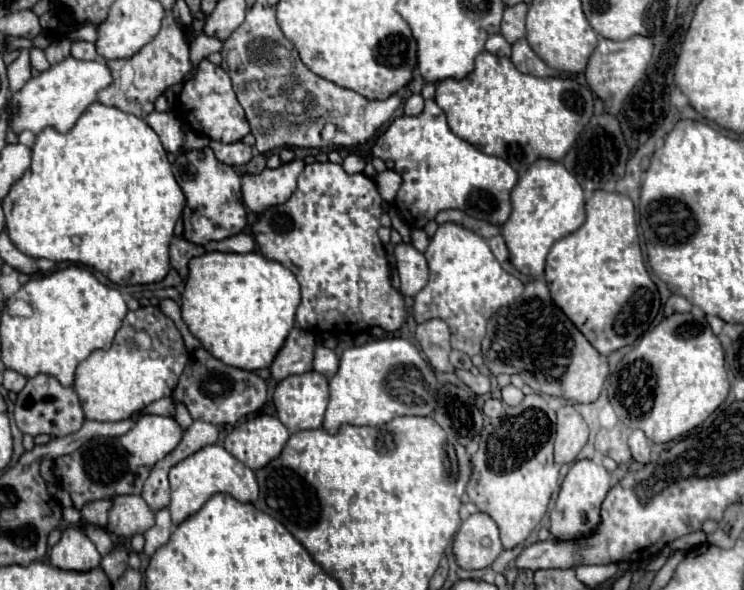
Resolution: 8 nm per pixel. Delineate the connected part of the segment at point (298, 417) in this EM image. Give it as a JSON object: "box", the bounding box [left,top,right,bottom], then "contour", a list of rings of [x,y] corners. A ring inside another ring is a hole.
{"box":[274,372,328,432],"contour":[[[318,372],[288,376],[286,380],[278,382],[278,386],[274,390],[274,404],[276,404],[276,412],[278,412],[280,422],[290,432],[320,428],[322,420],[324,420],[326,406],[328,406],[328,380]]]}

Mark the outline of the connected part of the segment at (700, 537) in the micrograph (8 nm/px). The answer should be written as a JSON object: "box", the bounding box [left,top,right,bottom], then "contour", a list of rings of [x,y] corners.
{"box":[670,532,706,550],"contour":[[[692,532],[692,534],[686,534],[686,536],[680,536],[676,538],[670,548],[672,550],[690,550],[694,546],[700,546],[706,542],[706,534],[704,532]]]}

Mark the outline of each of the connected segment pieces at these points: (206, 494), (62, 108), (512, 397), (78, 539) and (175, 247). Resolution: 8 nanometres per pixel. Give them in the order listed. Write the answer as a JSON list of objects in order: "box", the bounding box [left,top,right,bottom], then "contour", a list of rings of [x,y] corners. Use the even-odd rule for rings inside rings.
[{"box":[168,444,258,524],"contour":[[[212,444],[210,448],[200,448],[198,452],[194,452],[194,456],[188,456],[186,460],[178,462],[170,470],[168,480],[172,488],[172,502],[168,510],[172,514],[174,524],[184,522],[190,514],[198,512],[204,506],[204,502],[218,492],[226,492],[234,496],[238,502],[254,502],[258,498],[258,482],[254,472],[246,464],[236,460],[232,454],[228,454],[220,444]]]},{"box":[8,58,112,134],"contour":[[[66,58],[64,62],[52,66],[50,70],[42,72],[36,78],[30,78],[22,90],[14,92],[8,100],[10,108],[10,120],[8,126],[14,134],[20,134],[24,130],[30,130],[32,134],[42,132],[46,126],[52,126],[58,132],[68,132],[80,114],[96,102],[96,96],[100,90],[112,84],[112,76],[108,66],[102,60],[86,62],[76,58]]]},{"box":[502,384,524,406],"contour":[[[510,384],[510,386],[502,388],[502,400],[504,400],[508,406],[518,406],[518,404],[524,400],[524,394],[522,394],[522,390],[518,390],[518,388],[514,388],[514,386]]]},{"box":[50,526,102,572],"contour":[[[70,526],[62,532],[60,542],[50,550],[50,562],[62,570],[74,572],[90,572],[100,566],[102,556],[98,554],[96,546],[84,534],[82,528]]]},{"box":[170,236,204,276],"contour":[[[174,236],[172,242],[170,242],[170,262],[172,262],[172,268],[176,268],[180,276],[188,274],[188,262],[190,262],[190,258],[202,256],[202,254],[204,254],[202,246],[190,244],[182,236]]]}]

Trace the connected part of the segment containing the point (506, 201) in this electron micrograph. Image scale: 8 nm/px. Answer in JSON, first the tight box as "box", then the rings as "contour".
{"box":[372,100,518,228],"contour":[[[426,100],[422,114],[400,116],[374,142],[372,154],[394,162],[394,172],[402,176],[394,208],[410,228],[424,228],[440,210],[456,208],[472,218],[502,226],[510,216],[510,192],[518,180],[516,170],[498,156],[488,156],[466,140],[458,138],[446,122],[442,108]]]}

